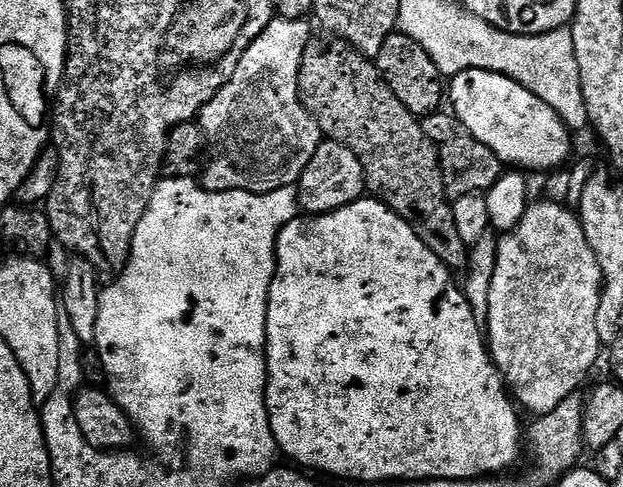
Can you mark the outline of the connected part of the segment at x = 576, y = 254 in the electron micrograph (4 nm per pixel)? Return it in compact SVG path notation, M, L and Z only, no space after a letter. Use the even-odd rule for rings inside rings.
M541 200L542 202L530 204L524 212L523 219L516 224L514 230L507 233L498 244L498 259L496 260L496 272L492 276L492 292L490 293L490 303L488 304L488 320L485 329L488 331L488 349L498 373L502 375L507 391L512 395L513 401L517 403L523 411L531 410L531 415L537 416L552 412L556 404L563 402L565 398L571 397L574 390L586 378L586 373L598 362L598 349L603 349L604 344L596 332L596 308L600 308L600 296L602 295L602 273L598 267L596 256L586 239L586 233L582 227L582 222L578 219L577 213L573 209L569 210L569 205L561 202Z

